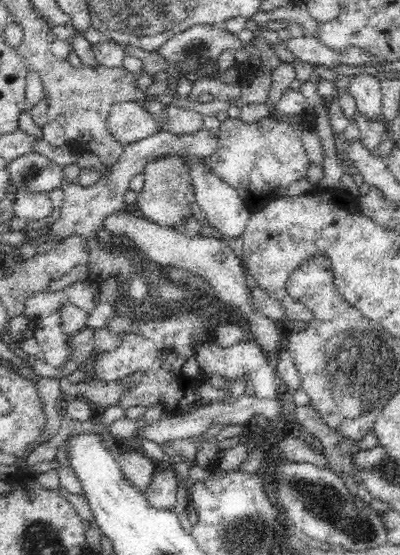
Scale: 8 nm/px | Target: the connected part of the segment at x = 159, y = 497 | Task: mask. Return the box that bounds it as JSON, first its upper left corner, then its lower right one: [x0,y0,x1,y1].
[146,462,178,510]

